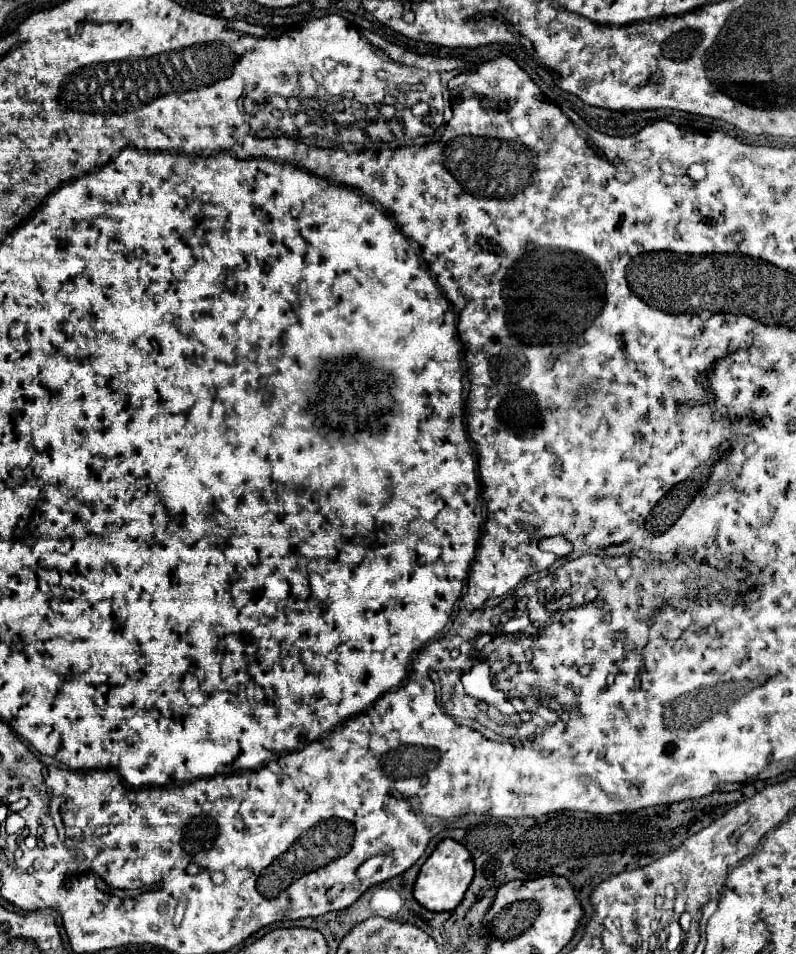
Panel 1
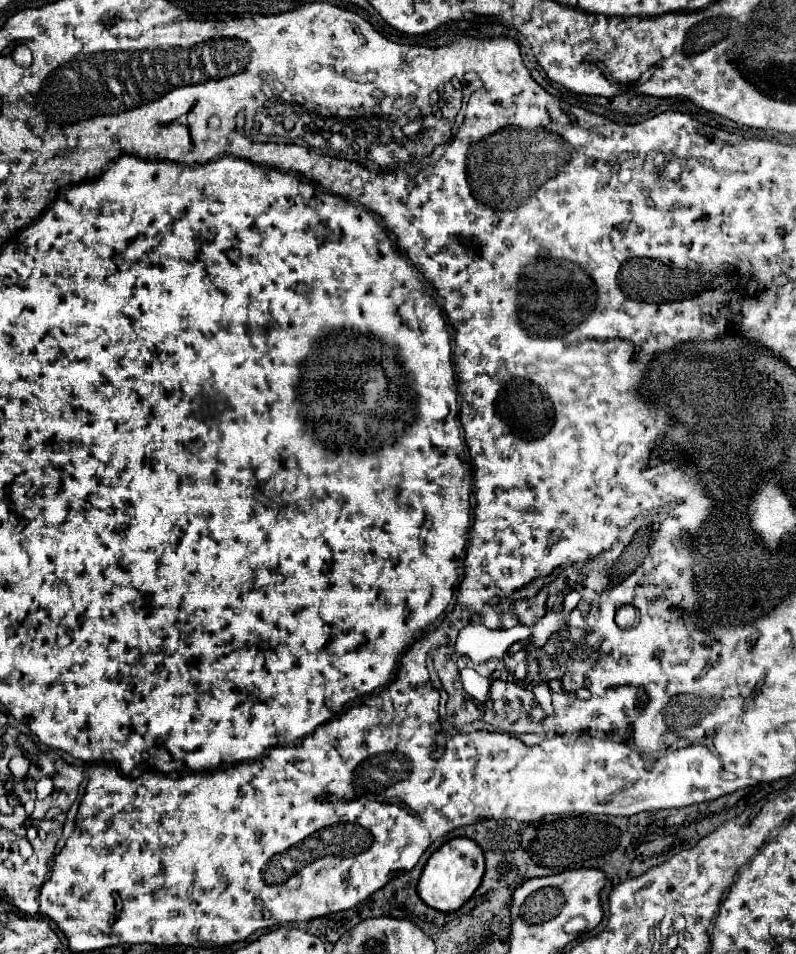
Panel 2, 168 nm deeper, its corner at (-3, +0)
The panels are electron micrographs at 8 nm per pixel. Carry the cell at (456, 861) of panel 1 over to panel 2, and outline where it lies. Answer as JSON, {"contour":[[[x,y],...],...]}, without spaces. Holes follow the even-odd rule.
{"contour":[[[455,837],[429,857],[429,861],[419,877],[417,893],[429,907],[433,907],[437,911],[445,911],[445,913],[457,911],[477,891],[483,871],[485,871],[485,855],[483,855],[481,847],[467,837]]]}

